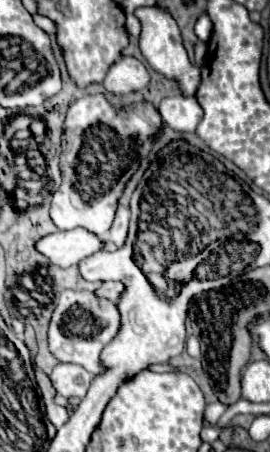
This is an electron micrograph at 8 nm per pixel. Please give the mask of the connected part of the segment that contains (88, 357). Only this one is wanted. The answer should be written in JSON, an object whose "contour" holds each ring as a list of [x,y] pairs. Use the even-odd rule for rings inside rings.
{"contour":[[[66,289],[60,293],[56,301],[56,309],[50,319],[48,347],[50,353],[60,363],[76,363],[82,365],[92,375],[102,375],[106,369],[100,361],[100,351],[116,337],[118,329],[120,329],[120,313],[116,303],[100,299],[96,291]],[[62,339],[66,341],[62,343]]]}

